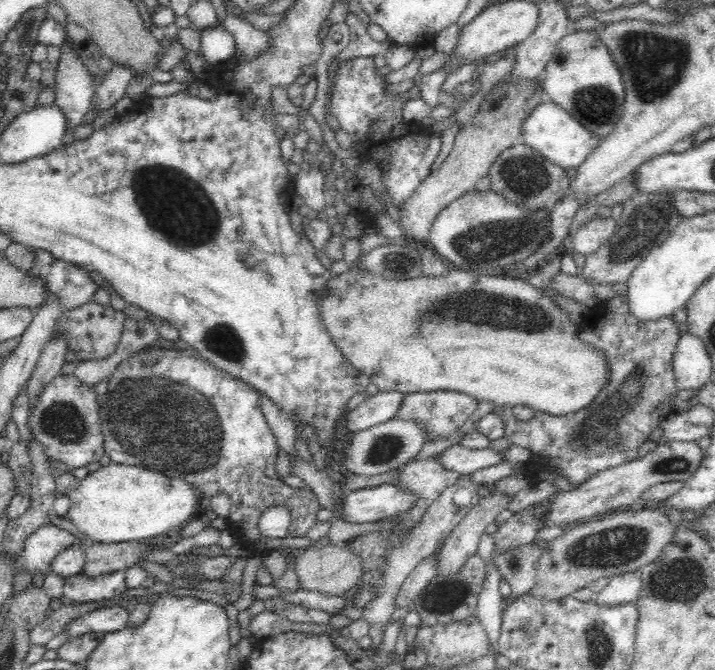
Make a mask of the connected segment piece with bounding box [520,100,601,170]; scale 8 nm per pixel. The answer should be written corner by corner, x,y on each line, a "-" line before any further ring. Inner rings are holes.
551,100
540,102
536,108
530,110
530,114
522,120
522,134
520,136
522,144
534,149
564,170
567,168
576,169
580,166
584,162
584,158
596,149
601,140
596,135
592,135
572,115

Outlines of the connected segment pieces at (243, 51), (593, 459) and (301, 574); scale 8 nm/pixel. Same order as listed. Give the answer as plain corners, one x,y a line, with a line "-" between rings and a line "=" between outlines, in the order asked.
231,10
227,11
223,23
224,29
233,35
237,54
241,54
244,60
257,56
270,42
270,36
267,33
256,30
246,19
235,15
=
621,293
621,294
620,294
620,295
618,295
618,296
616,296
616,297
614,297
614,298
612,298
612,299
611,299
611,300
608,300
608,301
603,301
603,302
601,302
601,301
600,301
600,302
599,302
599,306
600,306
600,312
601,312
601,314
600,314
600,316
601,316
601,318
600,318
600,319
597,319
597,318
595,318
595,317
594,317
594,316
592,316
592,317
590,317
590,322
589,322
589,323
588,323
588,324
587,324
587,325
580,325
580,326
579,326
579,327
578,327
578,330
577,330
577,332
576,332
576,335
578,335
578,339
580,339
580,341
584,341
584,343
588,343
588,344
590,344
590,345
592,345
592,347
594,347
594,349
596,349
596,351
602,351
602,353
604,353
604,357
606,357
606,363
607,363
607,370
608,370
608,371
609,371
609,376
608,376
608,381
607,381
607,383
606,383
606,384
605,384
605,386
604,386
604,387
603,387
603,388
602,388
602,389
601,389
601,390
600,390
600,393
599,393
599,394
598,394
598,395
597,395
597,396
596,396
596,397
595,397
595,398
594,398
594,399
593,399
593,400
592,400
592,403
591,403
591,404
590,404
590,406
589,406
589,408
585,408
585,409
581,409
581,410
580,410
580,411
577,411
577,412
576,412
576,413
574,413
574,414
571,414
571,415
569,415
569,416
565,416
565,417
562,417
562,416
551,416
551,415
550,415
550,414
548,414
548,413
544,413
544,412
541,412
541,411
536,411
536,412
534,412
534,413
535,413
535,414
534,414
534,417
533,417
533,418
532,418
532,419
530,419
530,420
528,420
528,421
527,421
527,422
523,422
523,420
518,420
518,419
516,419
516,417
514,417
514,415
513,415
513,412
512,412
512,410
511,410
511,408
510,408
510,407
508,407
508,405
505,405
505,406
504,406
504,407
502,407
502,408
499,408
499,409
498,409
498,410
497,410
497,411
498,411
498,412
500,412
500,415
501,415
501,416
502,416
502,419
503,419
503,426
504,426
504,429
505,429
505,430
504,430
504,437
503,437
503,438
505,438
505,439
508,439
508,441
510,441
510,444
511,444
511,445
514,445
514,446
518,446
518,447
521,447
521,448
524,448
524,449
526,449
526,450
528,450
528,451
529,451
529,452
530,452
530,453
531,453
531,455
530,455
530,458
528,458
528,461
527,461
527,463
526,463
526,464
524,464
524,465
522,465
522,466
523,466
523,467
524,467
524,469
525,469
525,474
526,474
526,475
527,475
527,476
528,476
528,477
529,477
529,479
530,479
530,480
531,480
531,479
532,479
532,478
534,478
534,479
535,479
535,481
531,481
531,483
533,483
533,482
537,482
537,481
540,481
540,482
541,482
541,481
546,481
546,480
547,480
547,481
548,481
548,483
551,483
551,484
555,484
555,478
556,478
556,477
564,477
564,478
566,478
566,480
568,480
568,483
570,483
570,484
573,484
573,485
576,485
576,484
580,484
580,483
582,483
582,482
584,482
584,481
585,481
585,480
586,480
586,479
588,479
588,478
590,478
590,477
591,477
591,476
594,476
594,475
595,475
595,474
596,474
596,473
597,473
597,472
600,472
600,471
601,471
601,470
604,470
604,469
605,469
605,468
610,468
610,467
615,467
615,466
618,466
618,464
622,464
622,463
625,463
625,462
630,462
630,461
631,461
631,460
632,460
632,459
634,459
634,458
638,458
638,455
639,455
639,454
638,454
638,449
639,449
639,448
640,448
640,447
641,447
641,445
642,445
642,444
644,444
644,442
645,442
645,441
646,441
646,440
648,440
648,438
649,438
649,437
650,437
650,436
651,436
651,434
652,434
652,432
653,432
653,430
654,430
654,429
655,429
655,428
656,428
656,427
657,427
657,426
659,426
659,424
660,424
660,422
662,422
662,418
666,418
666,415
668,415
668,414
670,414
670,413
671,413
671,411
673,411
673,410
675,410
675,409
678,409
678,408
679,408
679,407
680,407
680,406
681,406
681,405
680,405
680,404
679,404
679,403
678,403
678,402
676,402
676,403
675,403
675,404
674,404
674,405
673,405
673,406
672,406
672,407
671,407
671,408
670,408
670,412
667,412
667,413
666,413
666,414
664,414
664,412
662,412
662,411
659,411
659,409
660,409
660,408
661,408
661,405
662,405
662,404
663,404
663,403
664,403
664,402
665,402
665,399
666,399
666,398
667,398
667,397
672,397
672,396
675,396
675,395
676,395
676,394
677,394
677,393
678,393
678,392
679,392
679,389
678,389
678,388
677,388
677,387
676,387
676,383
675,383
675,375
674,375
674,374
673,374
673,354
674,354
674,351
675,351
675,348
676,348
676,347
677,347
677,342
678,342
678,340
679,340
679,338
680,338
680,337
681,337
681,336
680,336
680,335
679,335
679,334
678,334
678,325
676,325
676,323
674,323
674,320
673,320
673,319
672,319
672,317
671,317
671,316
670,316
670,317
666,317
666,318
661,318
661,319
658,319
658,320
655,320
655,321
648,321
648,322
640,322
640,321
636,321
636,319
634,319
634,316
632,316
632,314
630,314
630,313
628,313
628,299
626,299
626,293
=
327,545
323,548
310,546
296,559
295,572
300,589
342,595
358,582
362,574
362,563
360,563
360,557
344,545

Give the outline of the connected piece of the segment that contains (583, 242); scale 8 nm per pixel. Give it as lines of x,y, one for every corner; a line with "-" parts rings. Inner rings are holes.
594,217
571,236
572,248
578,254
590,254
602,246
614,233
617,222
611,217

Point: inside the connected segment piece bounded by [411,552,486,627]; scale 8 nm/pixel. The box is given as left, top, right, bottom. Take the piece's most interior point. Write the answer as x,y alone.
447,599

